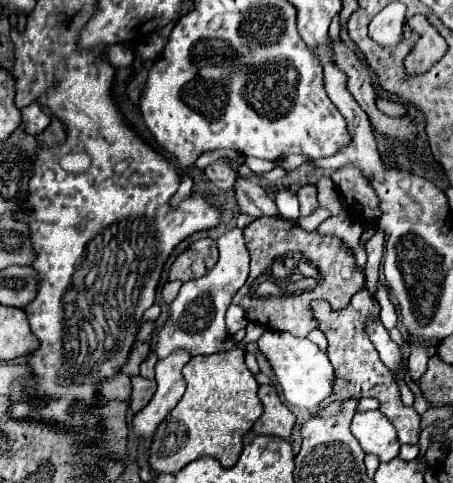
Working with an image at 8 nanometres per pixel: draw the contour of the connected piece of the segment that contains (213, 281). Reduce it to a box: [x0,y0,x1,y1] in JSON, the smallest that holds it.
[155,227,249,359]

